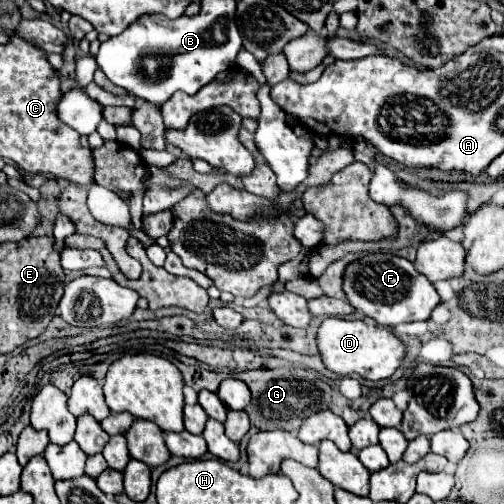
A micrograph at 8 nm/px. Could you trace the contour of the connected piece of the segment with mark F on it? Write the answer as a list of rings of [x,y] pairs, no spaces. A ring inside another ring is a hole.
[[[363,254],[345,270],[343,290],[357,312],[373,318],[379,326],[397,326],[403,322],[427,320],[433,308],[441,302],[435,286],[417,268],[395,254]]]

